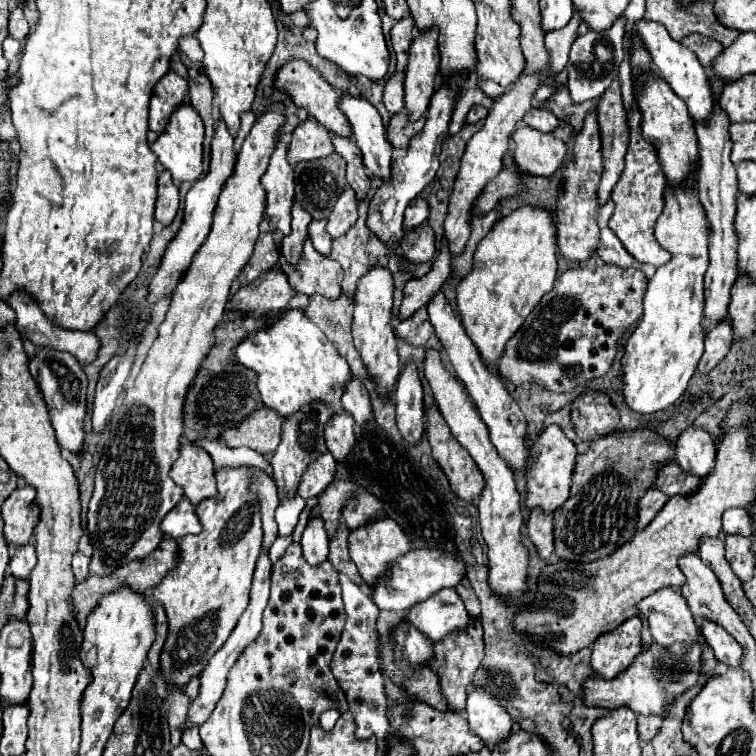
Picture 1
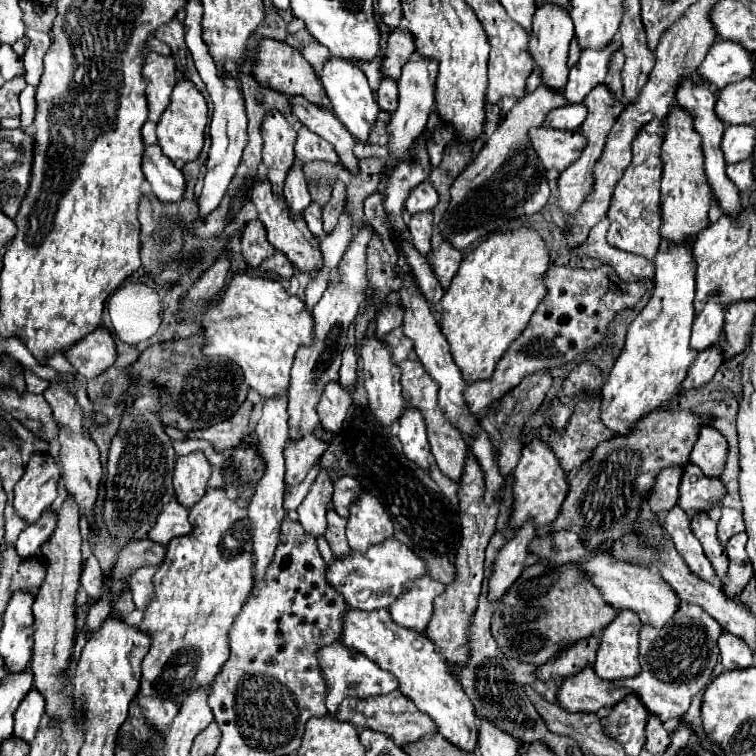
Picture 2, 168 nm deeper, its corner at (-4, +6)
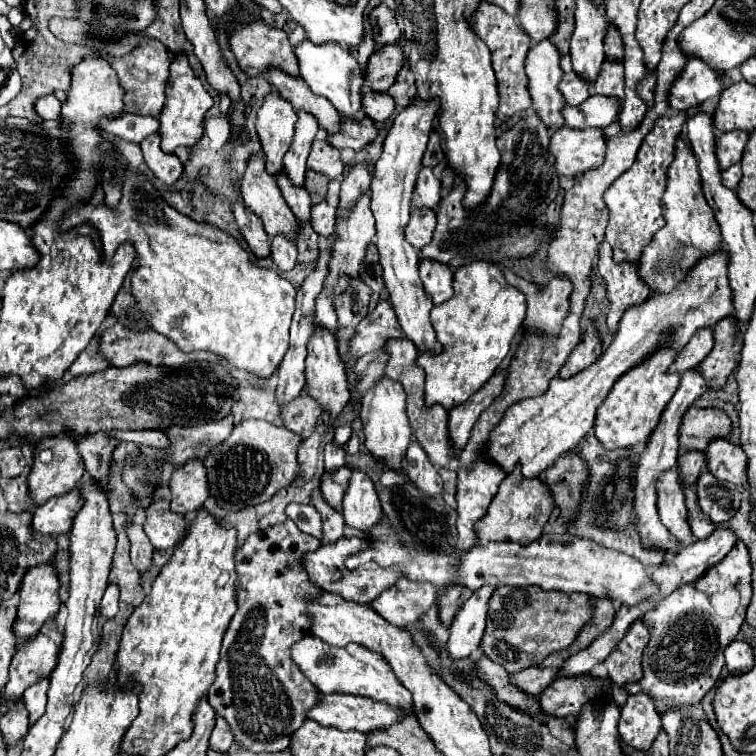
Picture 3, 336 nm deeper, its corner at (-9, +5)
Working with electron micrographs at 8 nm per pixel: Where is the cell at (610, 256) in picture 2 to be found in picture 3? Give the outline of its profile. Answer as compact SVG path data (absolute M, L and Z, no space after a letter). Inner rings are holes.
M604 241L598 247L598 271L606 281L610 311L608 311L608 327L614 333L618 329L618 321L622 313L630 305L638 305L650 297L648 283L642 281L638 273L638 263L616 263L612 259L612 247Z

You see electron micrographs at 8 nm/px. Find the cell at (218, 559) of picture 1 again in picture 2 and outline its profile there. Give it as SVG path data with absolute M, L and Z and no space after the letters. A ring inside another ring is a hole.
M209 490L193 508L189 508L189 522L193 526L191 534L185 538L173 538L167 544L167 556L153 576L155 600L147 604L139 624L139 628L151 636L151 648L143 660L137 704L141 706L149 726L157 726L161 734L169 730L185 696L193 694L193 690L207 688L225 664L225 658L229 658L227 632L253 588L255 560L247 510L239 508L223 490Z

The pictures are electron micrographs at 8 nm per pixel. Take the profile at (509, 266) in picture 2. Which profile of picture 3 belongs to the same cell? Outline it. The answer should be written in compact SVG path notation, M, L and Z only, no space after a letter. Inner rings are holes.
M480 259L454 273L454 297L436 305L430 317L444 351L436 357L430 353L418 357L426 371L426 403L440 403L450 409L468 401L510 355L512 339L526 317L526 295L506 281L504 269Z

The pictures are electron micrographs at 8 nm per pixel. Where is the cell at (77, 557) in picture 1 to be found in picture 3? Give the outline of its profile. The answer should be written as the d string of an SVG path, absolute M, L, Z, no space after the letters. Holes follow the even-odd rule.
M108 583L102 603L100 603L100 615L108 619L108 617L114 617L116 611L118 611L118 585Z

